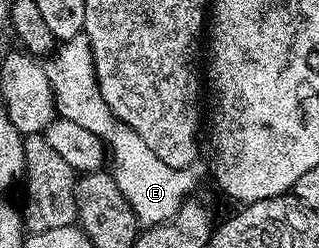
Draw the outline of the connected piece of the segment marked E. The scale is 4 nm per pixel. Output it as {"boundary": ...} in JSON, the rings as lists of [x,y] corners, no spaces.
{"boundary":[[[84,31],[71,40],[62,42],[46,58],[44,67],[47,79],[52,85],[54,108],[58,116],[79,124],[104,142],[111,165],[113,161],[111,172],[116,179],[116,185],[123,192],[124,198],[131,203],[138,222],[148,227],[172,220],[186,199],[194,194],[191,192],[208,176],[206,162],[204,165],[204,160],[198,159],[186,168],[168,167],[135,131],[118,120],[99,91],[91,43]]]}

